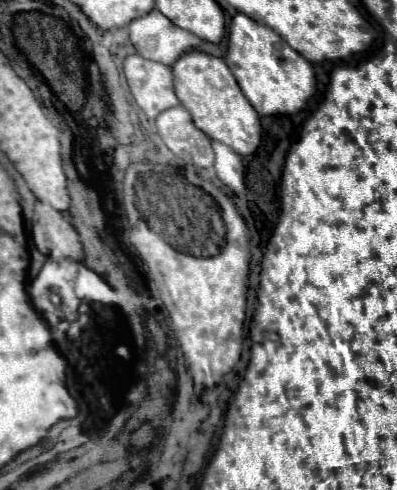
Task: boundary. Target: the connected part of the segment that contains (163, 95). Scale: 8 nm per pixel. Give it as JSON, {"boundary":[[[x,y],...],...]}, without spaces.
{"boundary":[[[129,55],[123,71],[137,105],[149,119],[155,119],[165,109],[179,105],[173,91],[171,69],[167,65],[143,59],[139,55]]]}

